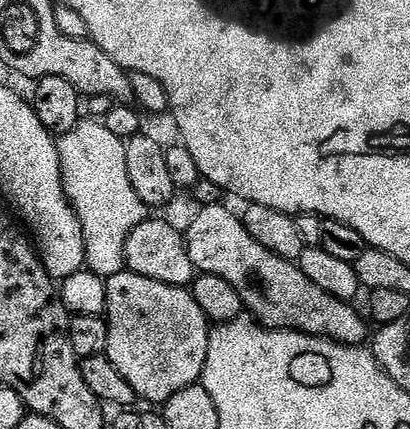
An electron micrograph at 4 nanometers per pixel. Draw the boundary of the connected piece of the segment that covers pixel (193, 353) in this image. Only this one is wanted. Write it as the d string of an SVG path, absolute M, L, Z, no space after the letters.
M128 268L122 269L121 273L113 274L108 278L105 287L107 288L107 304L105 305L104 317L107 319L109 325L107 356L111 360L111 364L115 364L115 368L119 368L119 372L122 373L123 378L127 380L127 384L131 384L131 388L135 388L138 399L140 399L142 403L145 401L163 404L167 400L171 400L171 396L175 396L175 392L183 392L183 388L198 385L201 381L203 368L207 364L207 344L209 343L211 321L207 315L204 314L202 308L199 308L199 304L193 299L192 293L184 286L168 286L159 280L153 280L147 276L132 274Z

